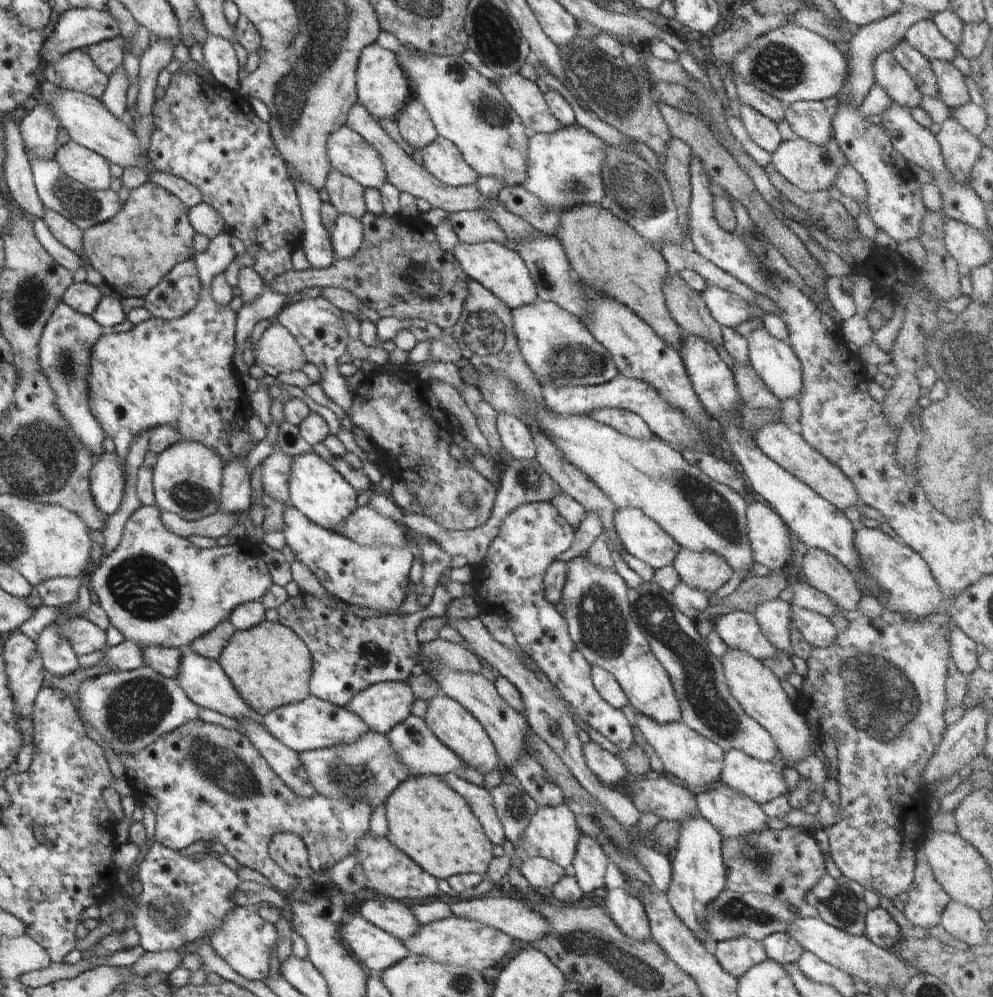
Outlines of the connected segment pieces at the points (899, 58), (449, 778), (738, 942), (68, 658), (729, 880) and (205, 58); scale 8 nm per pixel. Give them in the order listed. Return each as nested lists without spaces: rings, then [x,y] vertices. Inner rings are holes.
[[[904,38],[890,50],[895,60],[908,72],[918,91],[924,96],[938,99],[938,86],[928,60],[920,52],[911,49]]]
[[[448,773],[442,778],[471,806],[472,812],[480,821],[488,840],[493,845],[502,846],[507,836],[494,808],[493,798],[489,790],[460,779],[454,773]]]
[[[748,937],[717,941],[713,945],[712,953],[720,966],[737,980],[747,970],[769,958],[762,941],[755,941]]]
[[[68,619],[57,620],[47,626],[35,641],[36,650],[41,654],[43,664],[52,676],[68,676],[78,666],[79,656],[72,647],[57,633],[57,626]]]
[[[789,826],[785,830],[766,829],[761,833],[752,833],[733,839],[723,839],[722,852],[726,865],[726,889],[737,893],[764,893],[789,902],[796,908],[798,916],[818,919],[818,911],[807,904],[805,894],[827,873],[824,856],[811,832],[800,832]]]
[[[209,34],[201,48],[201,66],[209,71],[215,83],[239,90],[238,58],[229,40]]]

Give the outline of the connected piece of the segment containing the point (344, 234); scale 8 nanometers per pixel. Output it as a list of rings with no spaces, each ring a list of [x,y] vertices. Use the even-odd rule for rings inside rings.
[[[339,214],[330,236],[336,258],[352,258],[364,238],[362,223],[354,215]]]

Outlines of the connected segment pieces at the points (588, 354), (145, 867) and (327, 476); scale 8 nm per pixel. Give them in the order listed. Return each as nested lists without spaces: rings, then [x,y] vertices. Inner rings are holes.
[[[538,297],[511,313],[519,349],[541,386],[544,381],[554,381],[560,386],[593,387],[603,385],[619,375],[608,350],[592,336],[579,318],[559,304]]]
[[[156,841],[140,856],[135,871],[143,889],[133,897],[135,912],[131,915],[129,925],[138,933],[139,944],[146,951],[184,950],[190,943],[208,940],[209,935],[226,920],[228,913],[238,907],[233,901],[235,890],[241,883],[238,875],[219,858],[208,857],[198,861],[190,858],[191,856],[184,857],[180,851],[170,850]]]
[[[302,453],[292,460],[289,480],[290,506],[298,509],[308,520],[327,531],[334,531],[358,508],[356,498],[359,493],[328,462],[316,453]]]

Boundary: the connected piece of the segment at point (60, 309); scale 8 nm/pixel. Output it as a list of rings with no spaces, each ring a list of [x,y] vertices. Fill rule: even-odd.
[[[60,302],[46,321],[38,345],[39,365],[54,391],[55,407],[59,408],[59,413],[63,414],[63,419],[67,420],[69,427],[73,428],[75,437],[79,438],[83,447],[86,447],[96,458],[105,452],[102,448],[102,442],[106,436],[97,418],[94,418],[89,409],[87,378],[91,371],[92,345],[104,332],[112,332],[112,330],[102,328],[91,316],[78,312],[66,303]]]

